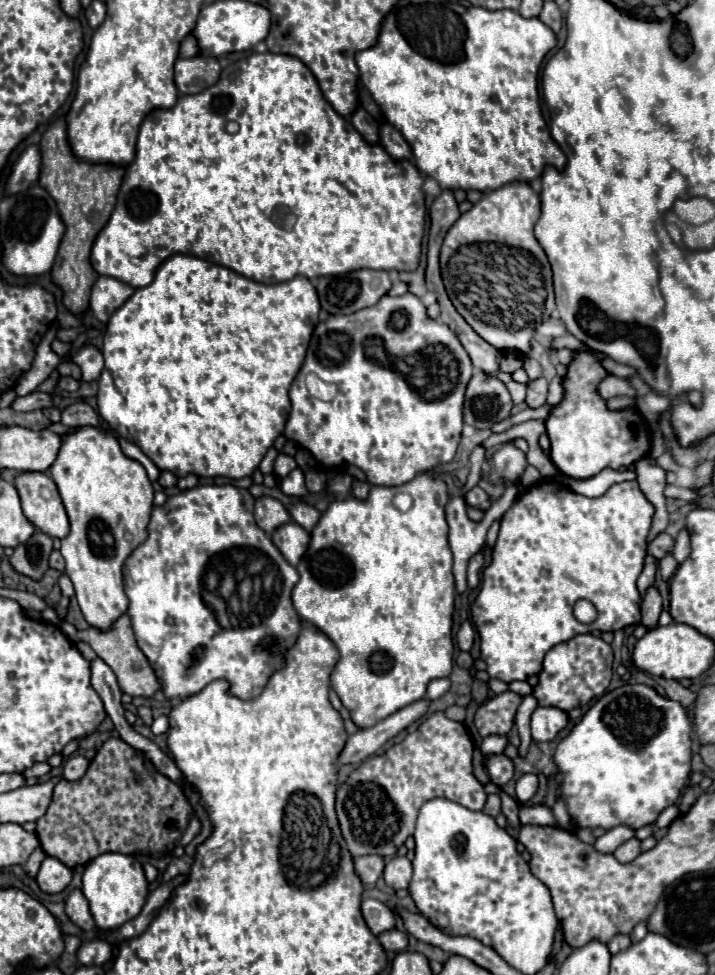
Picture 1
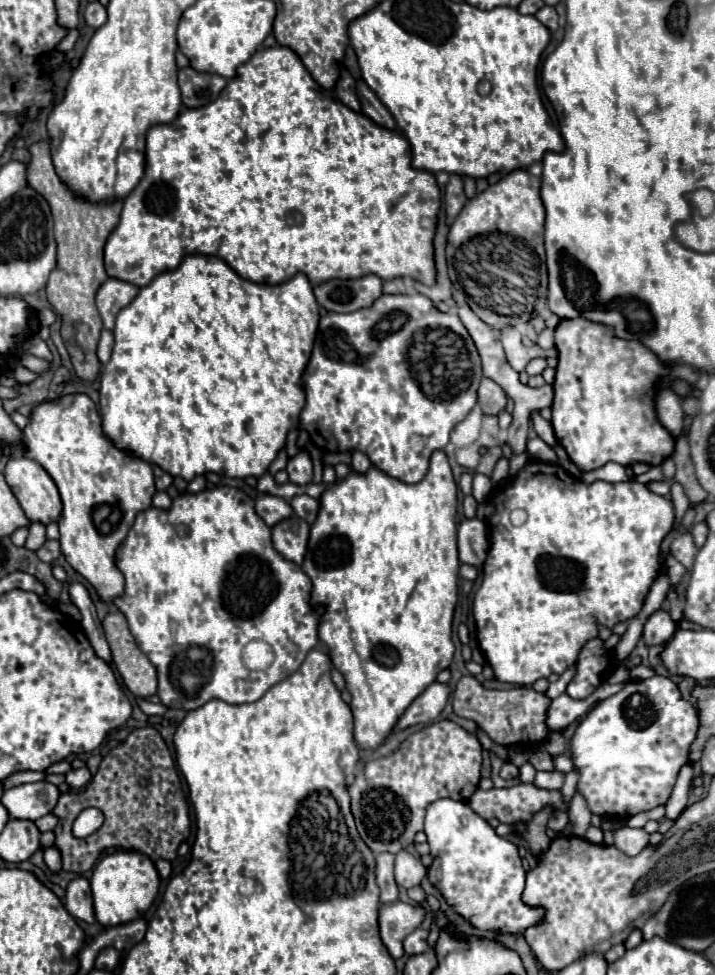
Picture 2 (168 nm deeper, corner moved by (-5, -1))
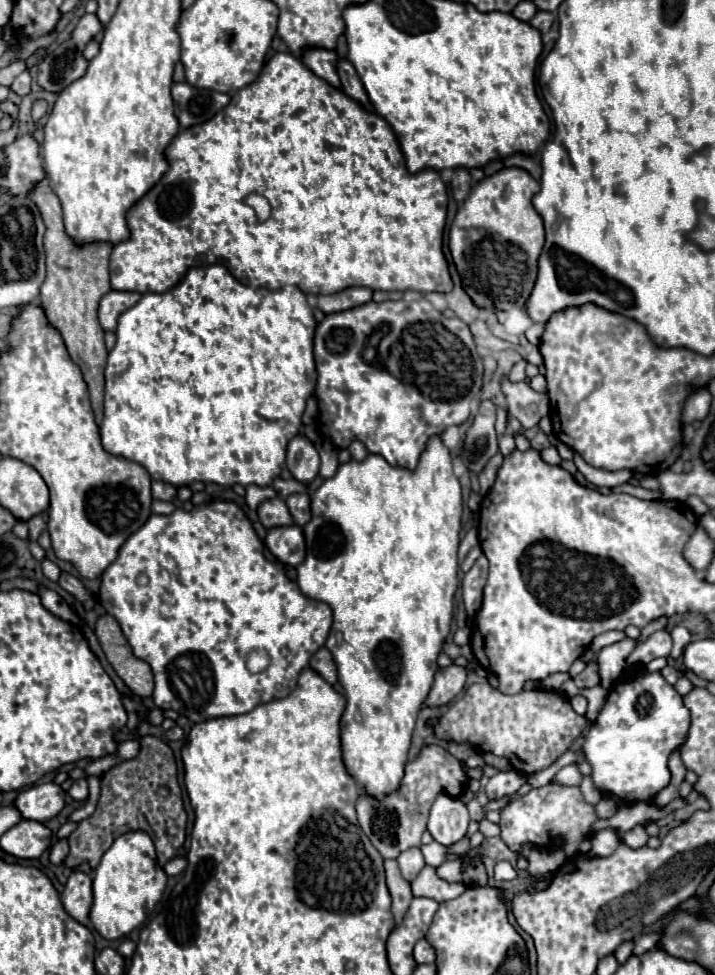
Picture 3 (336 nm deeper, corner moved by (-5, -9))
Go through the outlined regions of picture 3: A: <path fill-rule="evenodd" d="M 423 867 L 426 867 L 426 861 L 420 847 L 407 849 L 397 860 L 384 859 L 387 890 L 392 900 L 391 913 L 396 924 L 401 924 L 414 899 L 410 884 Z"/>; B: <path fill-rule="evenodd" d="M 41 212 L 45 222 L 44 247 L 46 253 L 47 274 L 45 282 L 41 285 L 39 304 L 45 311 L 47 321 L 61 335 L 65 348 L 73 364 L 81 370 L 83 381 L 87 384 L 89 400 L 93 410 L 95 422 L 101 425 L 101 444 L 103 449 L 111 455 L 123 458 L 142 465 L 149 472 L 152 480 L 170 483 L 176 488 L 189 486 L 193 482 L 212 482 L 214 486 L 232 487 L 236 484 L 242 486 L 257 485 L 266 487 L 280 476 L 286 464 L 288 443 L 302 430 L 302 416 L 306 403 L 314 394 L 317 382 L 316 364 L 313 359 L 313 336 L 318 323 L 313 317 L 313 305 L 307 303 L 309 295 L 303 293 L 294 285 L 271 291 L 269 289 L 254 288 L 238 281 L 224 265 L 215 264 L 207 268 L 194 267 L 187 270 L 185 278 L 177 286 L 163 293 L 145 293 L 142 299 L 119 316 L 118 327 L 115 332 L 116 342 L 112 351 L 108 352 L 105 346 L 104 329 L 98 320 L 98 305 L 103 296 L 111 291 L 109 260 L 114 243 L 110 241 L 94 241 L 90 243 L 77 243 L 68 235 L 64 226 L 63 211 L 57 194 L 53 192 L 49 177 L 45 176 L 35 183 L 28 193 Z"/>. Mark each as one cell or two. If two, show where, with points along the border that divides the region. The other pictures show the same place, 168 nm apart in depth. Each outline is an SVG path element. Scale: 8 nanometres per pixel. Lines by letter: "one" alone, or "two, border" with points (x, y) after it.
A: two, border (397, 860), (396, 863), (400, 874), (409, 884)
B: two, border (108, 352), (103, 371), (103, 418), (101, 424)

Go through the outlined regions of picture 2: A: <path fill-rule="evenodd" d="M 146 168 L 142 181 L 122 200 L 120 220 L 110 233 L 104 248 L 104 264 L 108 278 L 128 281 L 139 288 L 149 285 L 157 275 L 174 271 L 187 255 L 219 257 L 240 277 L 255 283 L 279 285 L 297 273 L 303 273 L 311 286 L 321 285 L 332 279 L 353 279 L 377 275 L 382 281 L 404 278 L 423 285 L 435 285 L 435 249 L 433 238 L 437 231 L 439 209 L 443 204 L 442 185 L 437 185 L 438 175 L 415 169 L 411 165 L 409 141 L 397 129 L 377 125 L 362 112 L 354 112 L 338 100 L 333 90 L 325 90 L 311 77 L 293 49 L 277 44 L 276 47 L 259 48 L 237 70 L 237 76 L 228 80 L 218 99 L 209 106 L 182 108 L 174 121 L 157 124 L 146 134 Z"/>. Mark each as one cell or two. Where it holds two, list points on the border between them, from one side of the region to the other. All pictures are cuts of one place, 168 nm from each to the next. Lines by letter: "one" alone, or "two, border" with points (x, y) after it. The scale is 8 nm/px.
A: one

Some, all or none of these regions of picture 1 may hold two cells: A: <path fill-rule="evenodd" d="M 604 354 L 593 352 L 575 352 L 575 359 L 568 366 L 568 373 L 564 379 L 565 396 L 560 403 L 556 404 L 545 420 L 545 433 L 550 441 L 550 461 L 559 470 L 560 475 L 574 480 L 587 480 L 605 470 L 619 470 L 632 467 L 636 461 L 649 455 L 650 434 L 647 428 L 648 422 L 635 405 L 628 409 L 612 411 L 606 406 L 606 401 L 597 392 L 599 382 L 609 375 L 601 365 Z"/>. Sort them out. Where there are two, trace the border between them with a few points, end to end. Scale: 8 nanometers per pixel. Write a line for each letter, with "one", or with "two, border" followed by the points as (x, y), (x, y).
A: one

